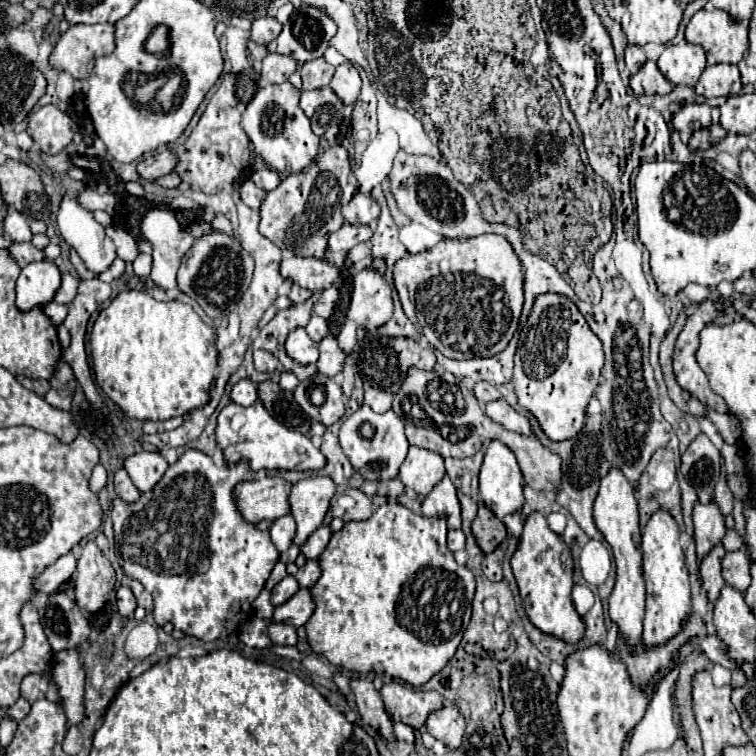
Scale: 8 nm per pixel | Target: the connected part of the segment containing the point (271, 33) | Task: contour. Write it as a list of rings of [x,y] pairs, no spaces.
[[[260,17],[260,19],[254,19],[250,27],[250,39],[254,43],[268,45],[280,35],[280,31],[282,31],[282,25],[274,17]]]

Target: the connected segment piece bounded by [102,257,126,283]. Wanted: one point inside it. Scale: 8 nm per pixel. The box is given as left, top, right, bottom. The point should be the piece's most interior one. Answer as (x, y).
(117, 269)

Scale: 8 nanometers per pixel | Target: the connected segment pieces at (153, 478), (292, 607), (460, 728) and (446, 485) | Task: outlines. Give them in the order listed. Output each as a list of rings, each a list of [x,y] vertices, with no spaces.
[[[142,451],[142,453],[128,457],[124,467],[126,467],[132,483],[138,487],[138,491],[146,493],[162,479],[164,471],[168,469],[168,463],[160,453]]]
[[[300,589],[292,599],[284,605],[276,607],[272,613],[270,623],[288,623],[292,627],[302,627],[314,611],[314,601],[310,597],[310,589]]]
[[[444,705],[444,709],[434,711],[428,717],[426,729],[434,739],[442,741],[448,749],[458,749],[462,743],[466,723],[454,705]]]
[[[446,475],[432,493],[422,501],[422,515],[424,517],[444,517],[448,529],[460,529],[460,503],[456,497],[456,487]]]

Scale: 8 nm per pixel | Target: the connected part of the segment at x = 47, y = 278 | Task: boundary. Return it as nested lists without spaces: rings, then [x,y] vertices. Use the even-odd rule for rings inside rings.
[[[44,259],[26,265],[16,281],[16,307],[20,311],[46,307],[54,299],[60,283],[60,269],[52,261]]]

